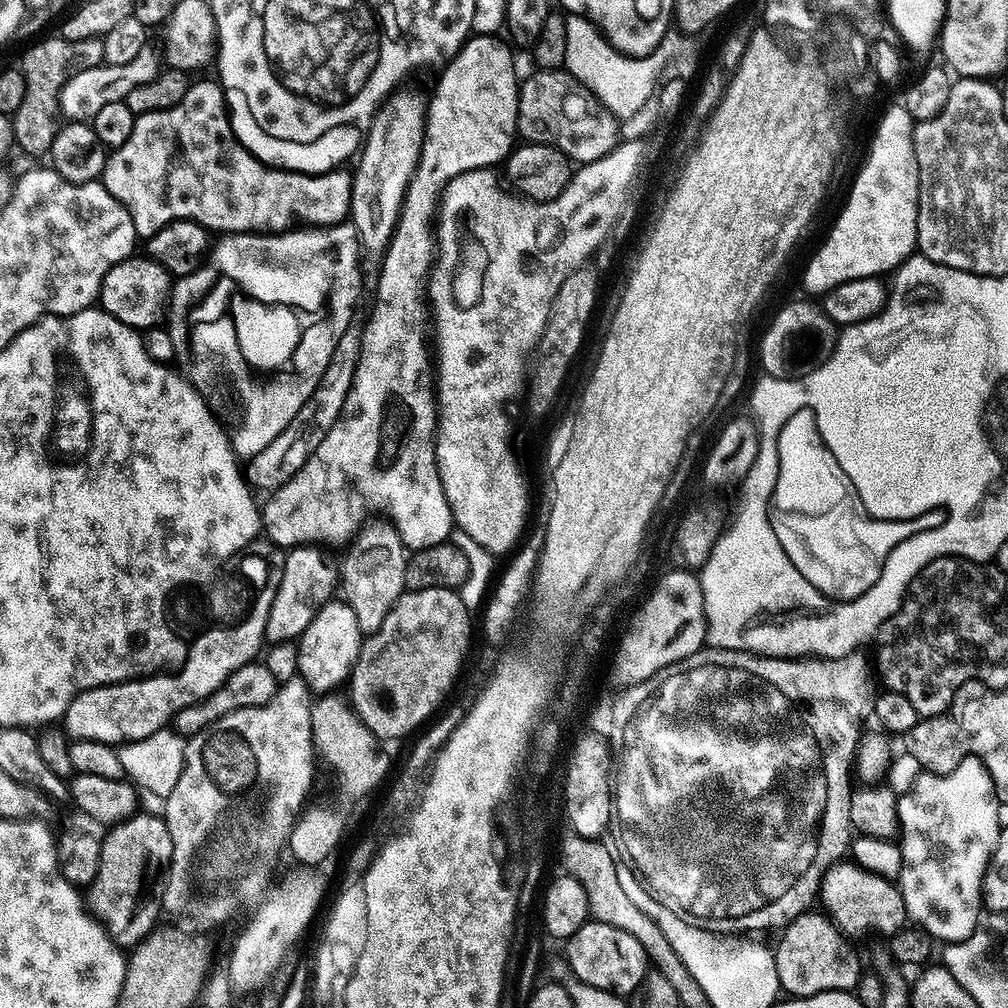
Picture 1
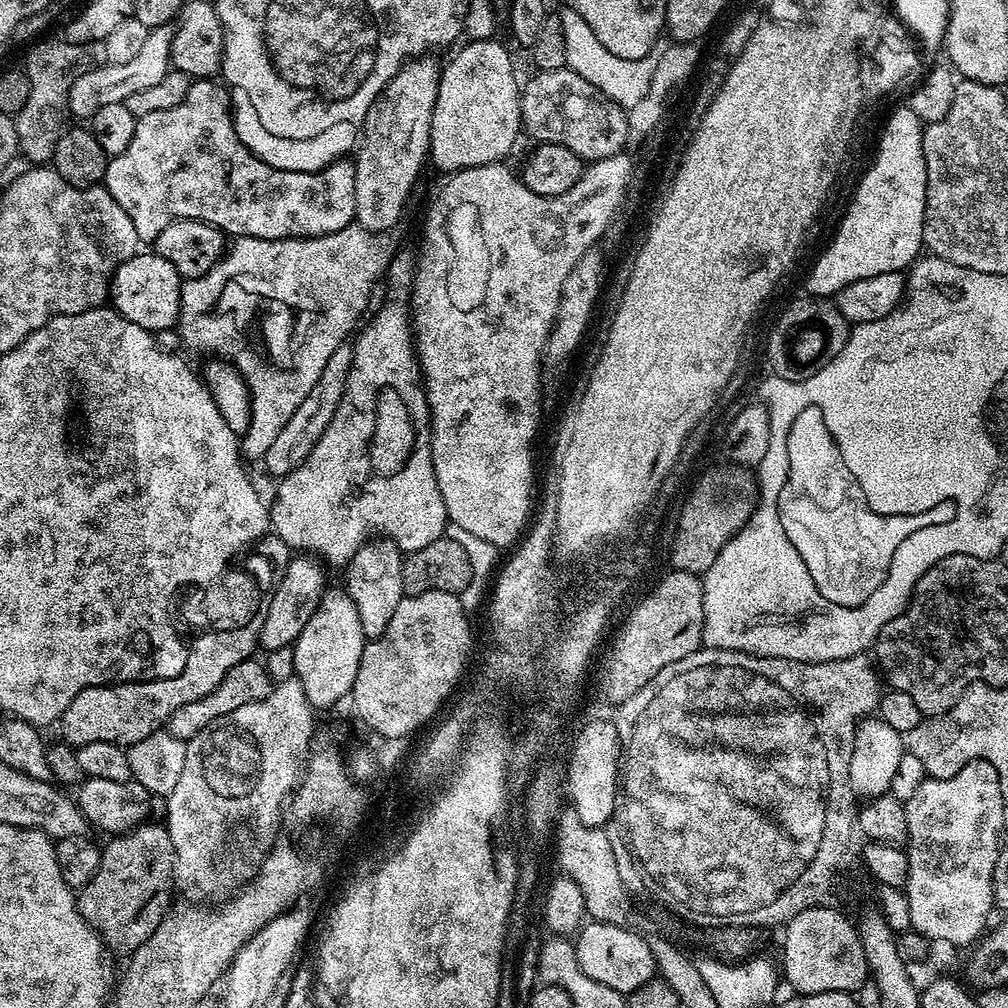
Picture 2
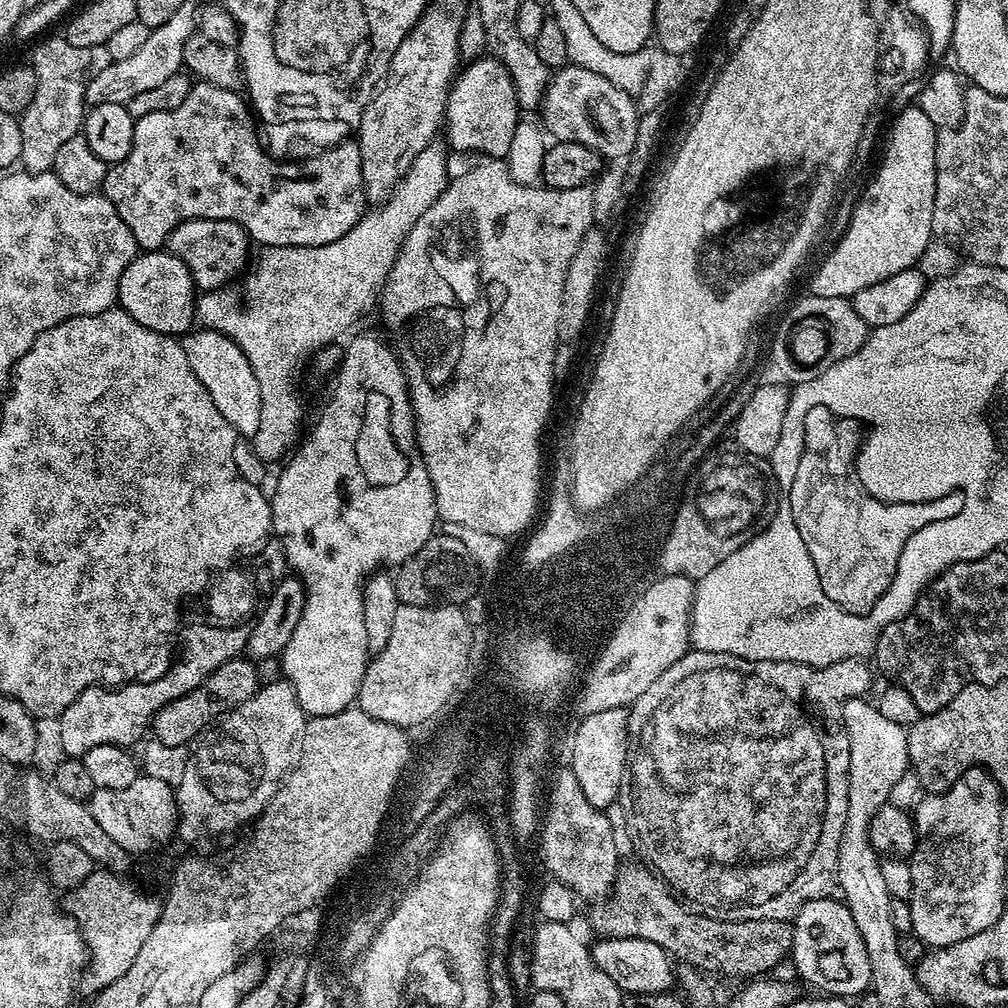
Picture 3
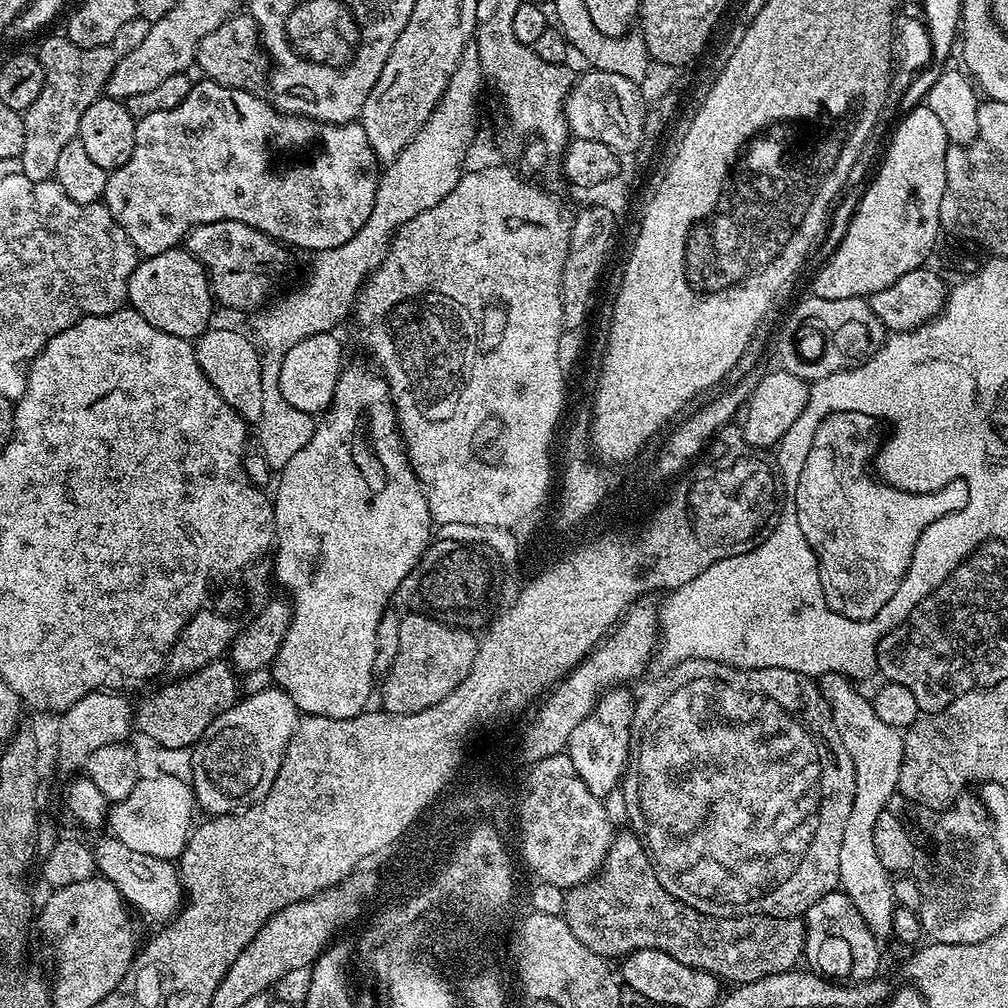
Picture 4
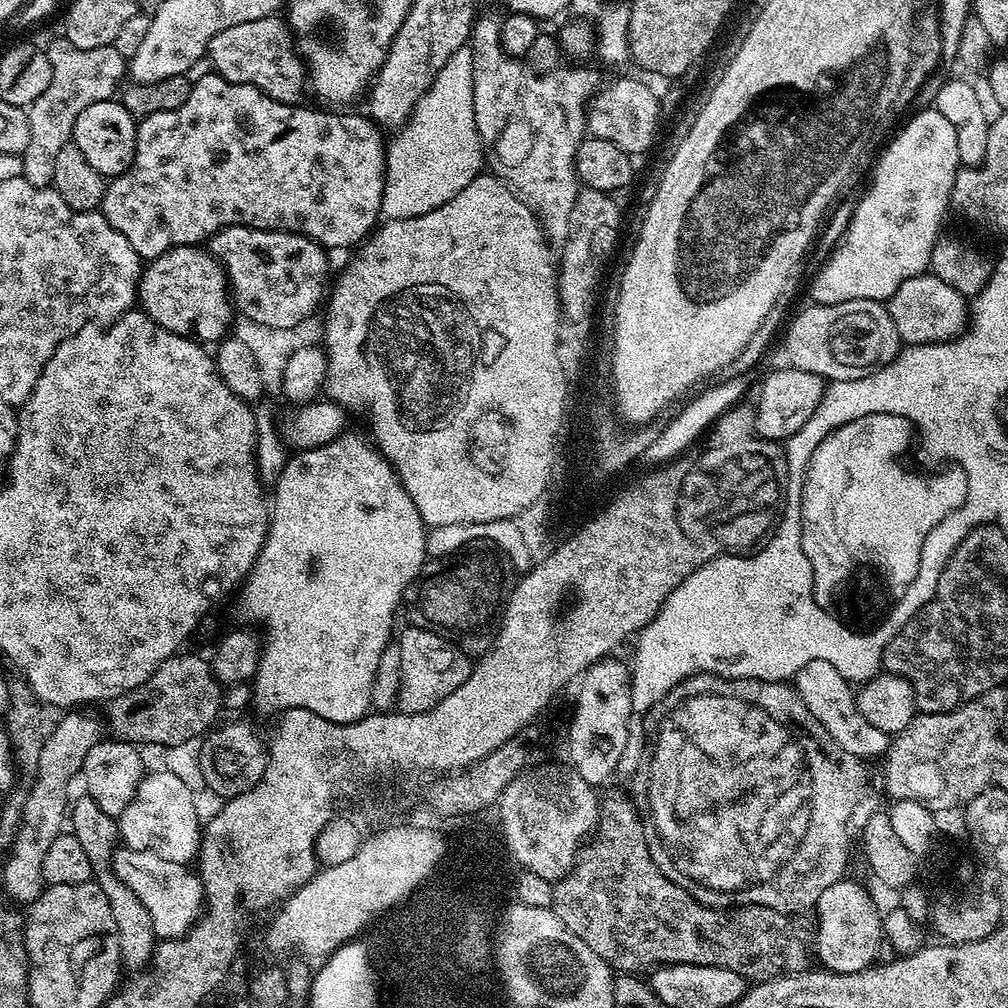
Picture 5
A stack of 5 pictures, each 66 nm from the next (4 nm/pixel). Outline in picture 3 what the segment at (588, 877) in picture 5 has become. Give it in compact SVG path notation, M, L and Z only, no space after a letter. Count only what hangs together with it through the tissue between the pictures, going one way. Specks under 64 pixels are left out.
M643 863L628 864L616 873L612 891L599 902L591 905L592 913L588 920L597 933L597 937L610 938L646 938L646 942L658 942L673 961L699 968L705 974L717 972L720 976L744 976L760 978L771 968L789 959L792 950L792 924L787 920L722 920L719 916L705 914L687 903L681 902L666 887L663 880L651 867Z

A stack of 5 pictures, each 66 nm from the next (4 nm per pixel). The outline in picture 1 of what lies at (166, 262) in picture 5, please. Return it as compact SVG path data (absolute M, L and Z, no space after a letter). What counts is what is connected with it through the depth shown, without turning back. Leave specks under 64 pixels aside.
M133 254L127 260L118 262L118 266L111 268L106 278L102 278L98 304L118 318L118 322L129 324L134 329L155 328L165 319L173 283L168 269L163 268L157 260L144 254Z

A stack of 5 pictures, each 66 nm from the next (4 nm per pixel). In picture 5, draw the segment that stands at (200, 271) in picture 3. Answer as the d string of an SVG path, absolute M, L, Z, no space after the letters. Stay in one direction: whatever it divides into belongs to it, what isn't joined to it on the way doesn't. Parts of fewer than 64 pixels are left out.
M234 224L222 230L218 230L212 236L208 237L206 248L207 251L211 252L212 257L224 267L224 275L228 278L228 287L231 295L234 297L234 308L240 316L245 316L248 319L253 319L254 322L260 322L267 326L293 327L297 325L298 322L302 322L303 319L317 315L318 309L316 309L316 307L318 307L319 304L321 307L322 301L326 296L326 284L324 288L324 279L328 276L329 256L324 245L320 244L318 241L312 240L308 236L300 236L297 232L267 232L261 228L247 228L246 226Z

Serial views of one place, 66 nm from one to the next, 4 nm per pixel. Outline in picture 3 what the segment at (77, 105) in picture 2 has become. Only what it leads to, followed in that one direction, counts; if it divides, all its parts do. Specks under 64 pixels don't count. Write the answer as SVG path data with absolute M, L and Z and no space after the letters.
M192 2L184 3L172 17L162 22L162 26L149 31L146 43L131 58L114 60L110 66L106 66L106 70L102 70L102 74L95 76L90 86L86 86L85 105L106 102L127 105L128 100L134 98L134 94L150 90L165 78L170 78L170 74L181 71L184 68L184 47L192 31L196 29L197 19L197 5L192 5Z

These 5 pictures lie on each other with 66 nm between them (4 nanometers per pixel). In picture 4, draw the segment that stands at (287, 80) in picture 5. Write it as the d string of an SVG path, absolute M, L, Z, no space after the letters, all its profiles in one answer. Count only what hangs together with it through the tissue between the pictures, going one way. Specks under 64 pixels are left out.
M233 14L226 22L222 22L222 26L210 30L210 34L206 34L206 38L198 42L194 64L201 69L207 79L218 82L222 86L256 92L259 84L263 80L265 83L270 76L270 61L262 51L258 43L259 39L260 32L252 16Z

